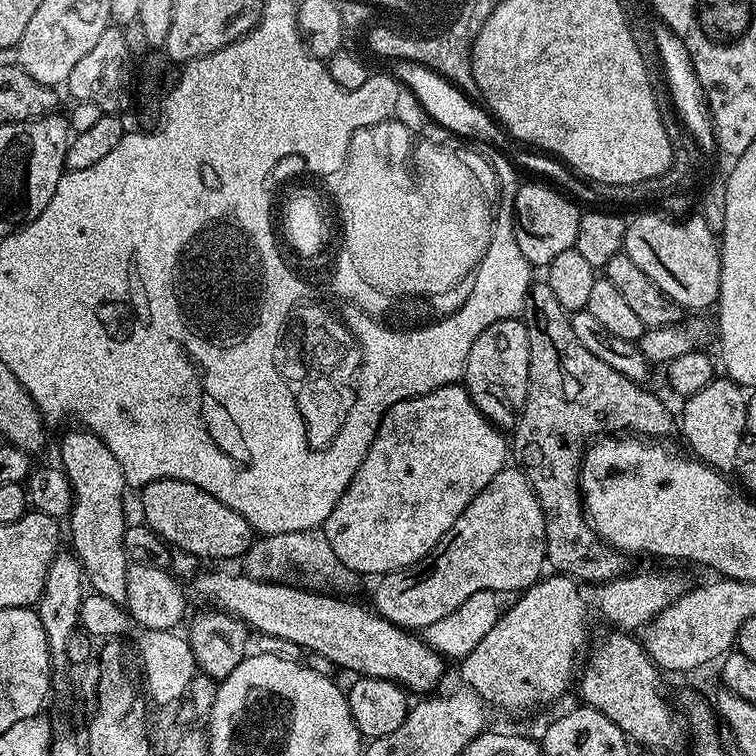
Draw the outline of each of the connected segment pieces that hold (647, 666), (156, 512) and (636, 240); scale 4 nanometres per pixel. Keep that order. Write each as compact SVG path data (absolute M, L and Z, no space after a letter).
M608 630L600 641L591 645L586 656L586 663L578 676L578 688L580 684L580 696L585 705L610 718L614 726L623 729L625 736L636 740L640 744L645 744L648 748L657 748L660 752L676 752L686 744L686 728L681 717L674 709L668 705L666 697L660 693L661 669L656 667L656 663L649 658L648 649L644 647L639 639L635 640L635 635L624 630Z
M155 480L139 489L143 523L167 540L173 549L181 548L204 560L232 560L243 557L253 544L254 529L238 510L230 510L226 502L218 502L214 494L206 494L198 486L181 480Z
M644 212L627 221L622 251L681 309L704 310L720 298L720 241L717 233L699 214L687 218L673 218L668 214Z

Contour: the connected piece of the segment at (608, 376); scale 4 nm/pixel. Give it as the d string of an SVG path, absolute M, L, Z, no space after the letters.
M547 282L533 283L528 290L528 302L526 305L526 323L528 325L528 337L530 338L530 374L528 375L528 389L526 390L524 409L521 410L520 419L517 420L515 429L510 436L510 456L519 469L524 472L530 486L533 488L534 494L537 496L538 502L541 504L542 514L545 516L545 554L547 556L547 563L549 565L553 564L556 567L553 569L561 576L570 576L573 580L590 584L604 584L608 580L616 580L619 576L625 575L624 560L626 560L626 556L620 549L612 547L605 540L601 540L599 534L589 524L584 511L582 493L580 491L579 469L586 451L586 439L584 440L584 436L600 438L609 432L612 434L643 434L648 438L664 438L664 435L671 430L672 424L674 428L674 416L668 413L667 406L648 389L648 386L626 378L626 374L618 374L618 370L606 366L606 362L602 362L602 358L594 358L594 354L590 354L590 350L586 350L586 346L582 346L582 342L578 342L578 337L574 334L572 321L569 319L569 316L568 311L562 306L562 302L558 302L558 298L554 298L554 290L550 290Z

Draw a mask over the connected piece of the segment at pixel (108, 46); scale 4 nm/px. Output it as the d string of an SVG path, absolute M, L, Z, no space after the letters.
M109 26L102 38L98 38L97 44L91 50L86 50L78 66L70 70L66 88L73 92L76 100L97 104L104 114L124 114L128 104L130 108L134 100L134 57L119 27Z

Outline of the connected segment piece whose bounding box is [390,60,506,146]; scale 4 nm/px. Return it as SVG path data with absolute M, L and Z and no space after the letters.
M408 60L395 61L390 68L391 75L396 77L405 87L409 86L411 92L417 96L425 112L444 129L458 135L468 136L482 140L484 144L500 146L506 140L503 127L485 110L481 110L475 101L467 98L443 76L423 66Z

